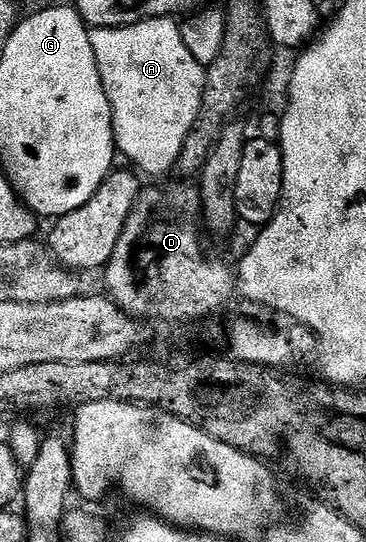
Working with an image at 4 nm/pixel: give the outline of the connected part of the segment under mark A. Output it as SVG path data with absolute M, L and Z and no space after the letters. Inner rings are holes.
M172 16L146 17L134 25L120 25L114 29L90 28L89 38L91 51L95 51L95 63L99 67L101 82L111 103L116 152L134 161L142 174L150 173L153 179L164 178L161 176L176 166L183 143L201 113L206 66L197 61L191 51L187 51L180 24Z

